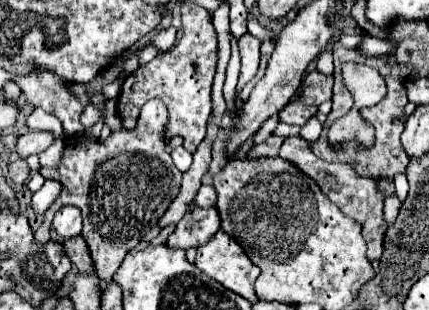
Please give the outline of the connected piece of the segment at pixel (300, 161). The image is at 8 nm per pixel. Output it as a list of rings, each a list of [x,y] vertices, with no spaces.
[[[294,136],[294,138],[286,138],[286,144],[282,144],[280,148],[280,156],[284,160],[290,160],[300,172],[304,172],[306,176],[310,176],[320,188],[322,192],[352,220],[356,220],[362,226],[362,236],[366,240],[368,246],[368,260],[378,260],[382,254],[382,240],[384,240],[384,232],[386,232],[386,222],[384,222],[384,192],[380,190],[378,180],[368,180],[364,176],[358,176],[354,172],[354,164],[352,162],[344,162],[344,164],[332,164],[326,162],[322,158],[318,158],[312,152],[312,142]]]

